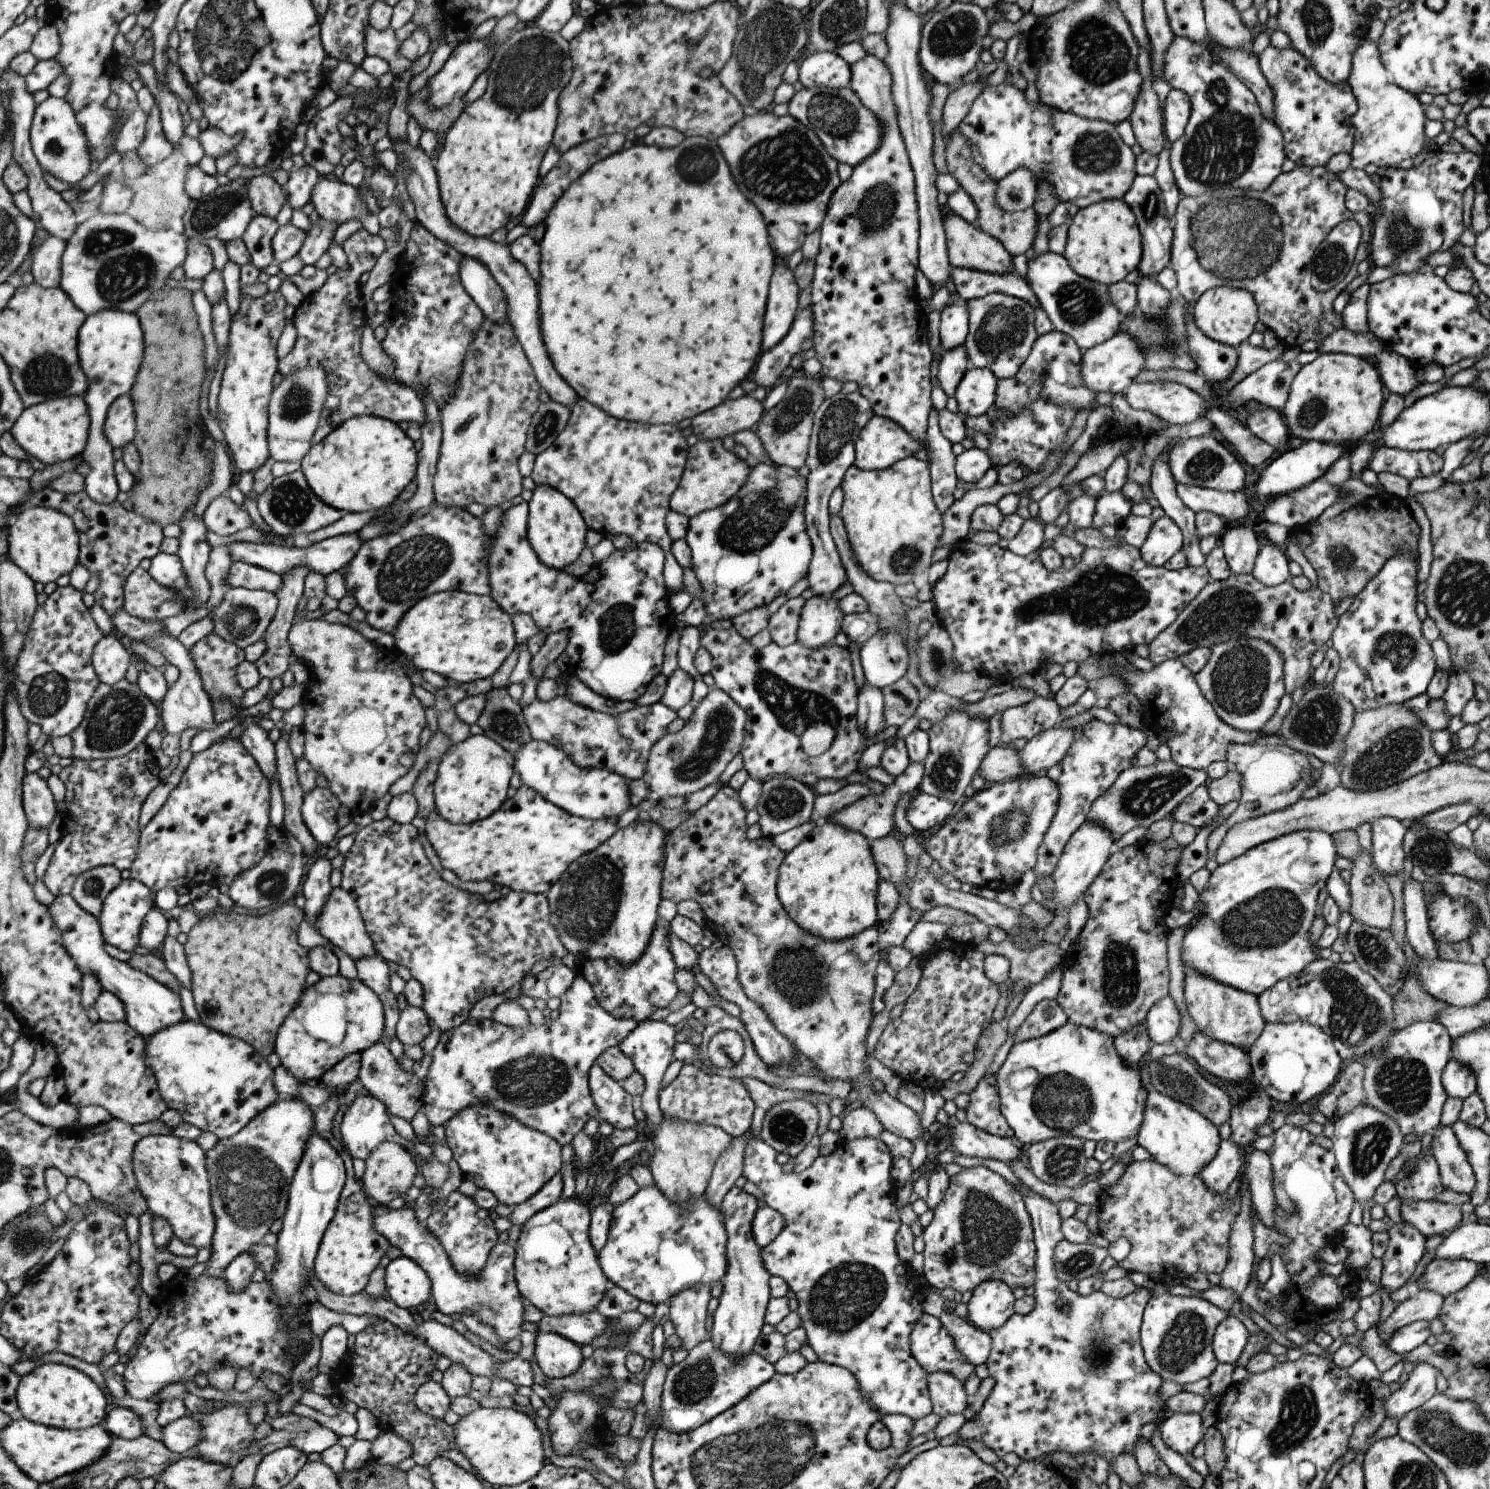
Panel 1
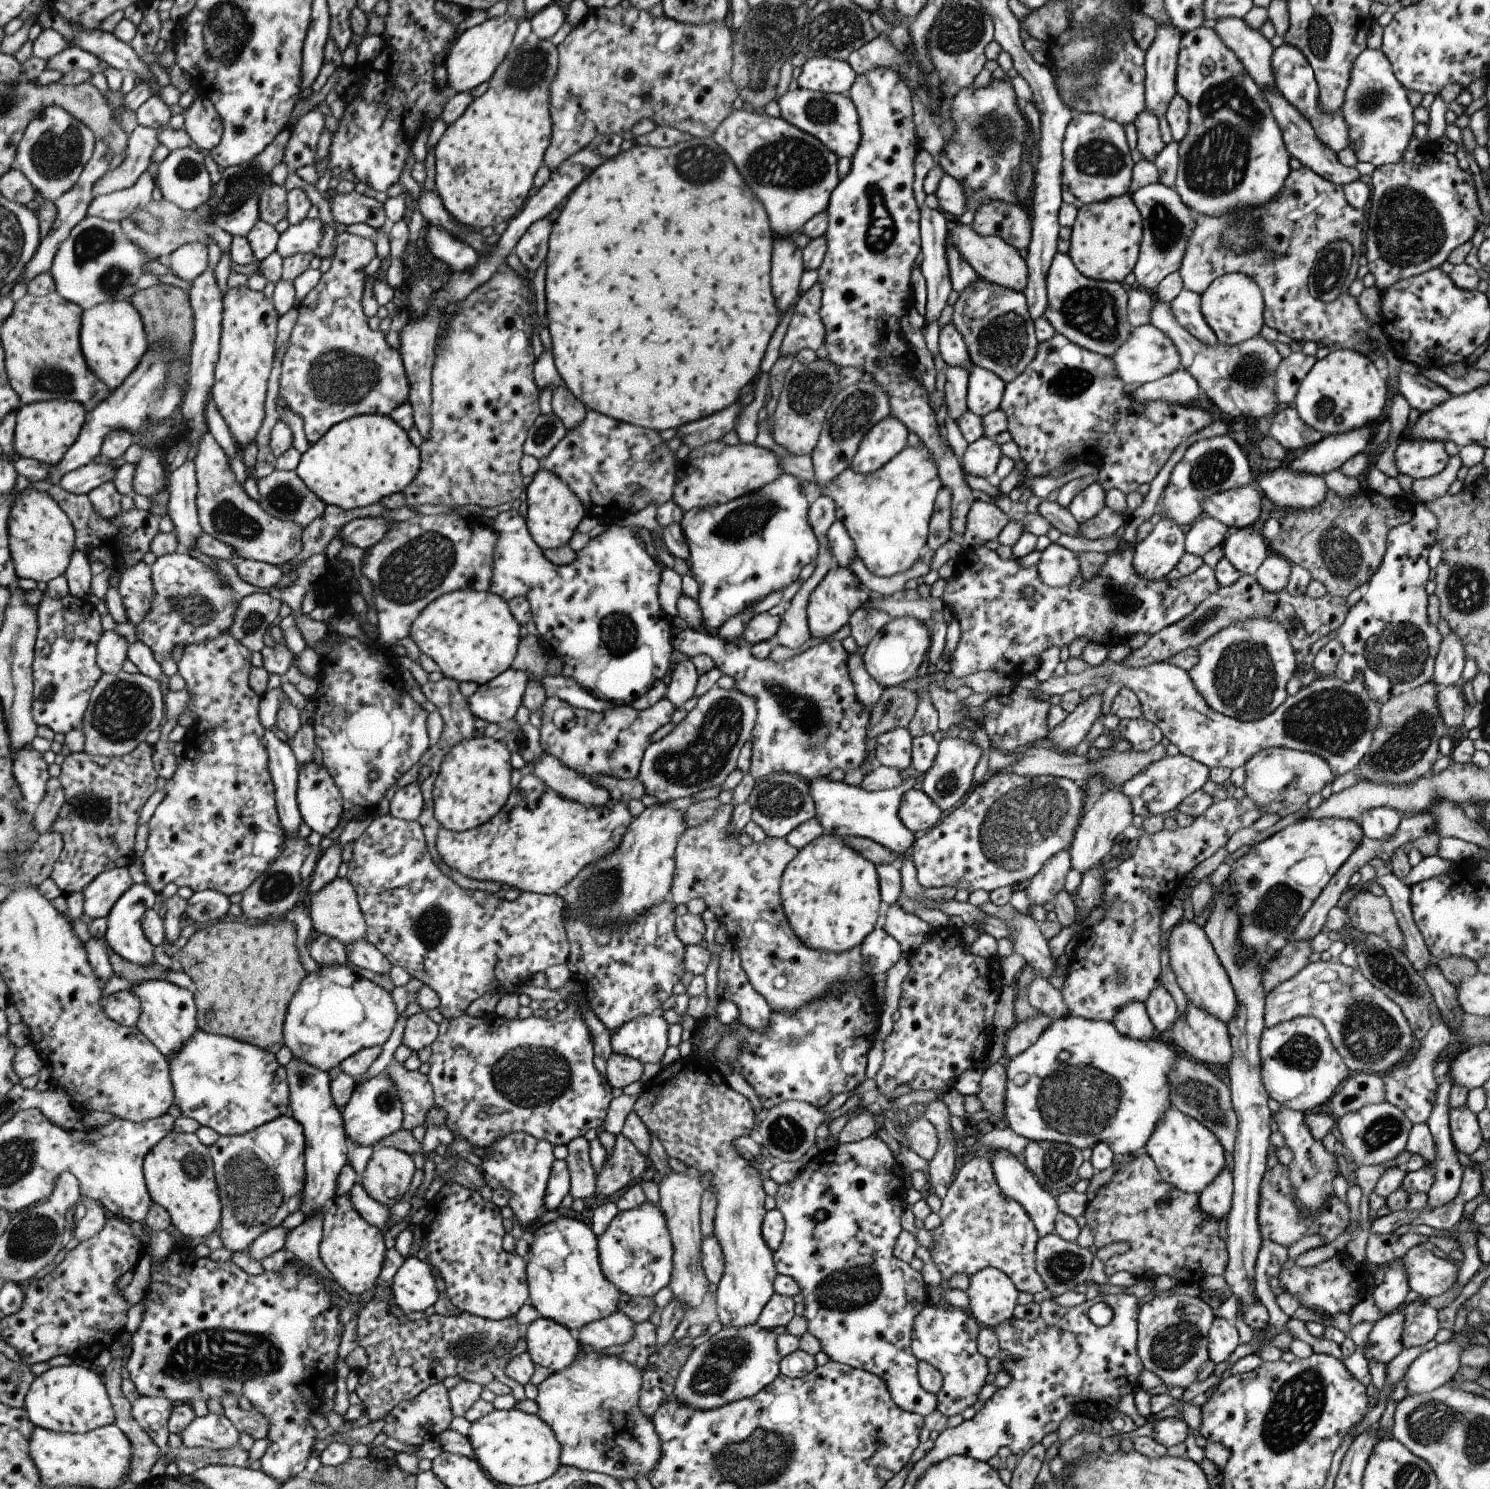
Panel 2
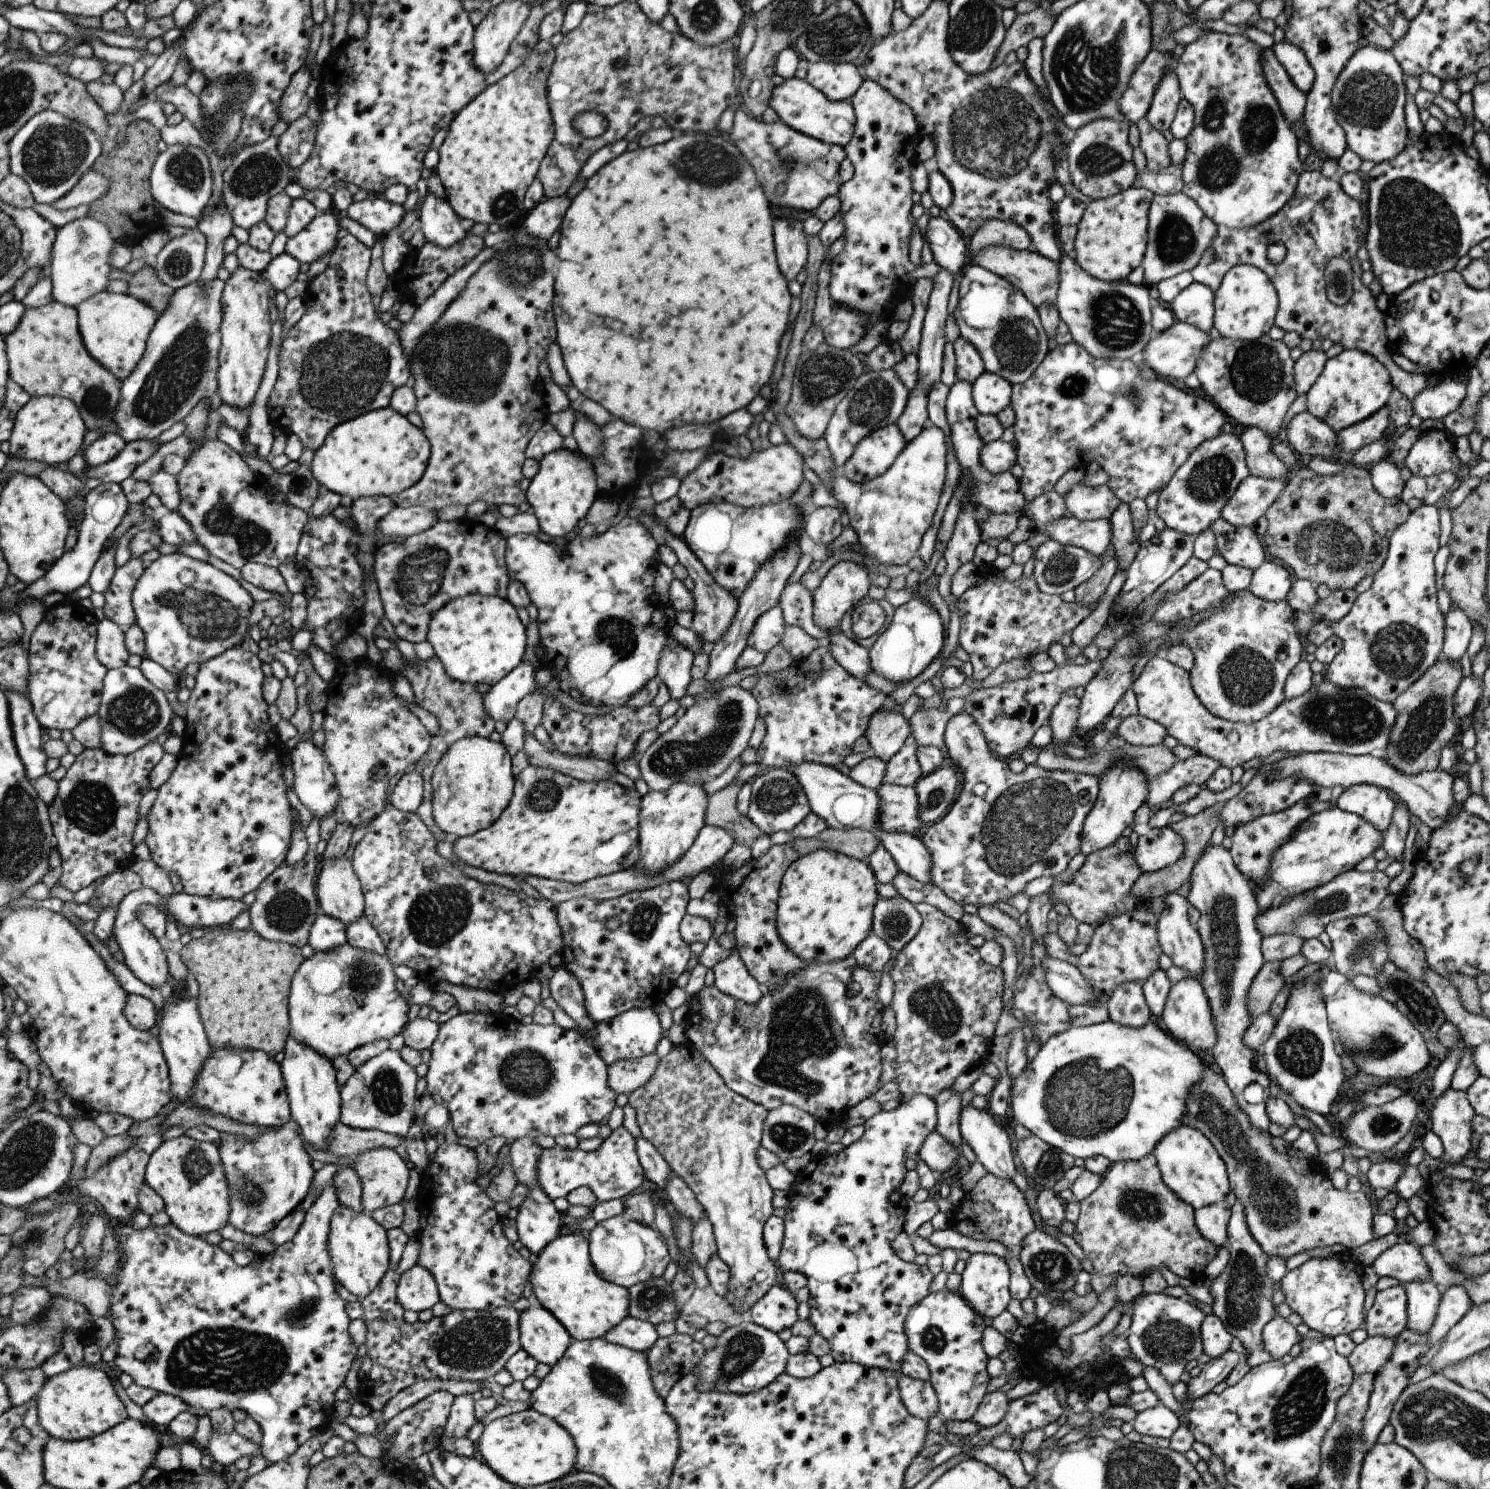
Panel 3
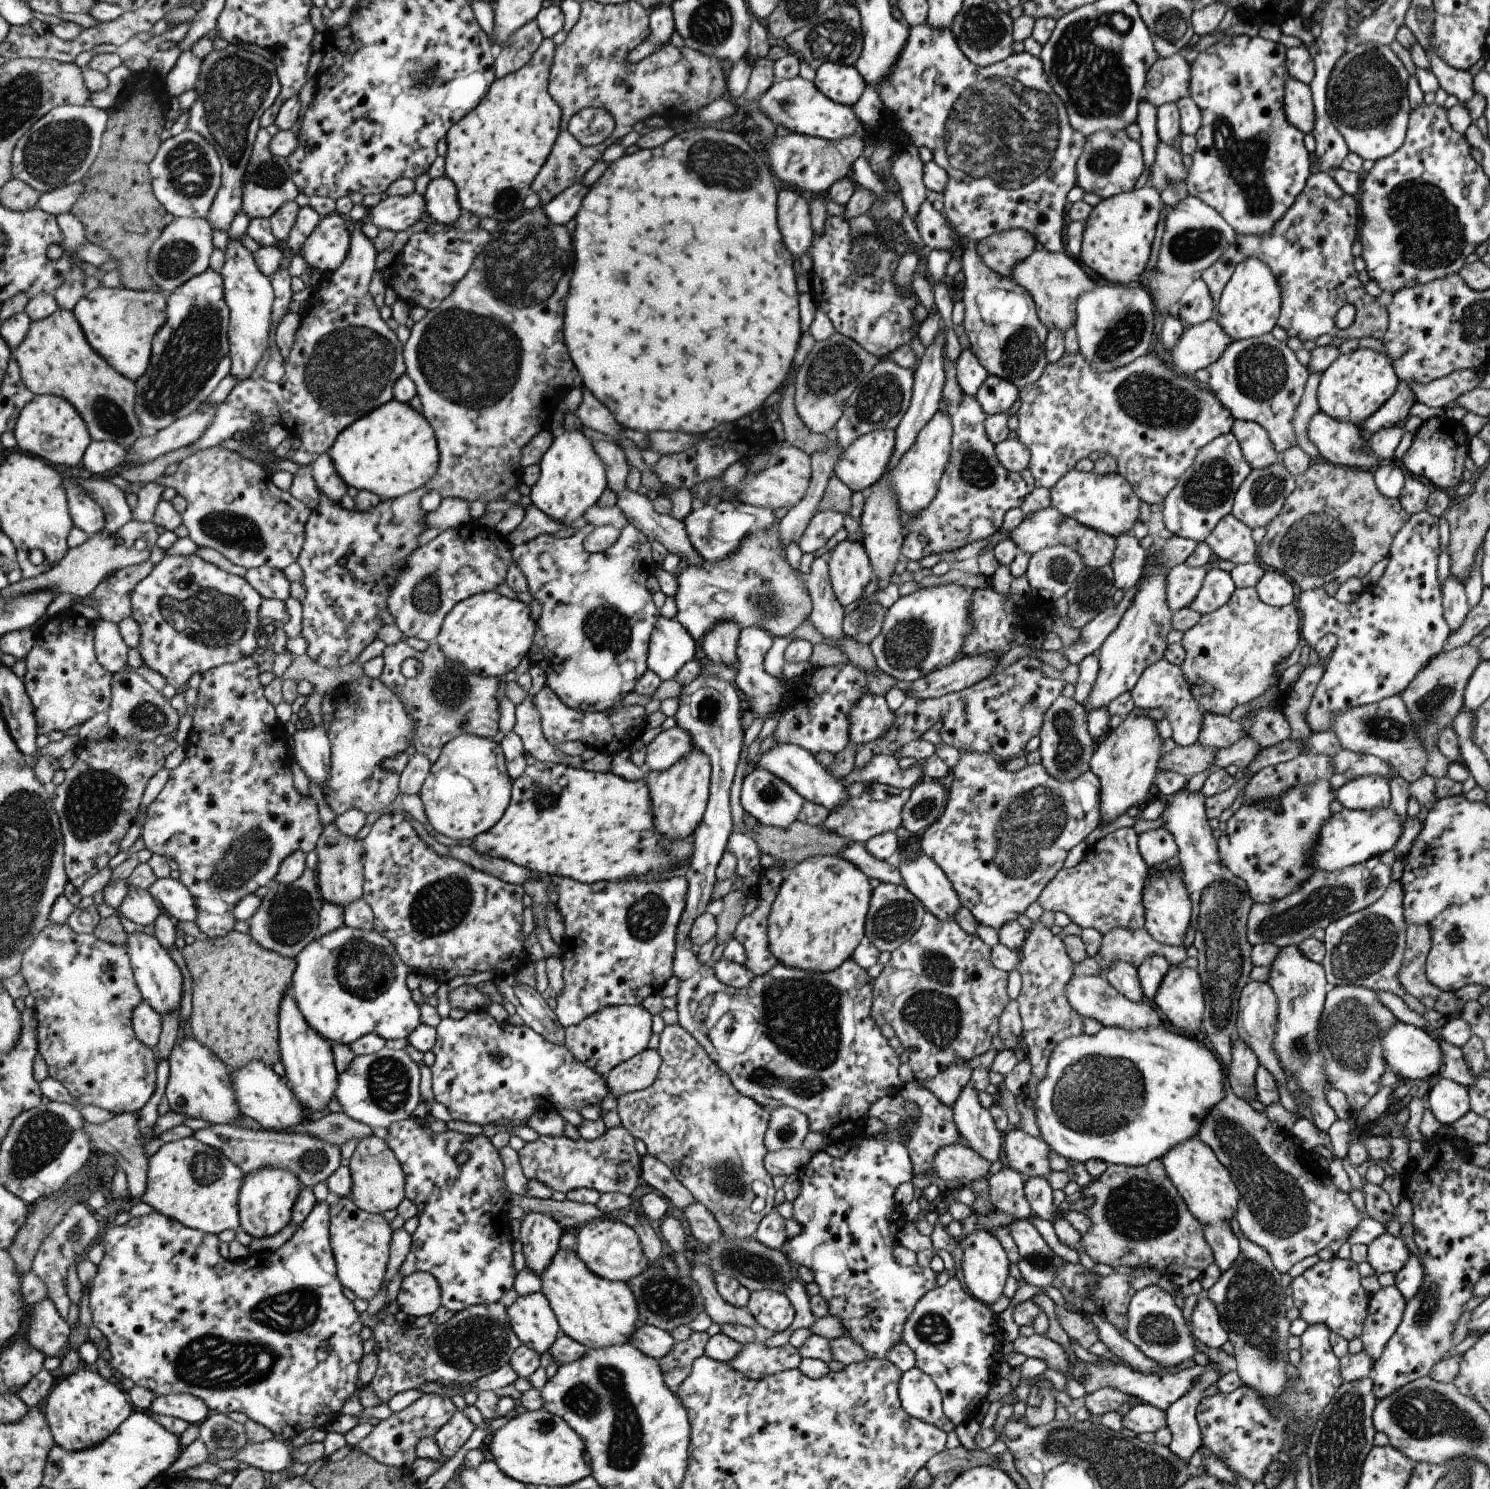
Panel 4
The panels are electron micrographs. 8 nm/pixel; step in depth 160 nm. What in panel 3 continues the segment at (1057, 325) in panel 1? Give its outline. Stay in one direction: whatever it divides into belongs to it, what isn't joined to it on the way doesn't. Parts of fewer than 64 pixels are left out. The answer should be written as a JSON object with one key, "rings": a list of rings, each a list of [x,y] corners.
{"rings":[[[1064,253],[1057,260],[1059,280],[1054,305],[1060,323],[1067,326],[1072,341],[1081,346],[1093,358],[1113,358],[1118,360],[1136,359],[1143,346],[1151,340],[1151,308],[1155,302],[1152,289],[1145,284],[1134,286],[1127,282],[1104,282],[1086,274],[1073,259]]]}

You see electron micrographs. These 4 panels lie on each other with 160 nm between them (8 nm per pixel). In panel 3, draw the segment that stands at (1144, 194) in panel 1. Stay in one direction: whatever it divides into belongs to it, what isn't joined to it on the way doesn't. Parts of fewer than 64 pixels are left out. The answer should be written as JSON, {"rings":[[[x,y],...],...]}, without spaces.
{"rings":[[[1185,194],[1154,195],[1147,208],[1147,241],[1140,263],[1143,268],[1142,284],[1153,289],[1157,282],[1191,270],[1209,248],[1215,234],[1217,225],[1203,215],[1197,204]]]}

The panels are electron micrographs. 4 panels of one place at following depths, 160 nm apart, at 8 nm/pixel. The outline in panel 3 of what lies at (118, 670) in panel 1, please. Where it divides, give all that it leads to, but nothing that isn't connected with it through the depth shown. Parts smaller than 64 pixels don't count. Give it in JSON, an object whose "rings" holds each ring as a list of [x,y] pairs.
{"rings":[[[106,618],[99,622],[96,652],[98,660],[107,669],[126,666],[130,651],[126,646],[126,632],[118,623]]]}

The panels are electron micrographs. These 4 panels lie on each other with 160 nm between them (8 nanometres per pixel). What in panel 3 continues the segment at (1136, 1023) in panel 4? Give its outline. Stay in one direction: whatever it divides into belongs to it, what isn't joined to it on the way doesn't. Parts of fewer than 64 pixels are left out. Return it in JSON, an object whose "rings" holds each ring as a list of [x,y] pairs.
{"rings":[[[1049,957],[1042,961],[1043,969],[1046,971],[1044,975],[1045,983],[1050,989],[1050,992],[1059,998],[1067,1006],[1069,1005],[1089,1005],[1096,1002],[1098,996],[1096,991],[1086,982],[1086,979],[1079,973],[1076,967],[1069,965],[1068,963],[1059,961]]]}

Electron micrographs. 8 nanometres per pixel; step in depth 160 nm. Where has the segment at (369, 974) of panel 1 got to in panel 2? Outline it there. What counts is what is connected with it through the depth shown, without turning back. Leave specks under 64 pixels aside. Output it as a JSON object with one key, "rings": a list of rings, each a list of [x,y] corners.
{"rings":[[[359,939],[346,944],[346,949],[350,962],[355,966],[377,974],[389,974],[392,971],[391,961],[369,939]]]}

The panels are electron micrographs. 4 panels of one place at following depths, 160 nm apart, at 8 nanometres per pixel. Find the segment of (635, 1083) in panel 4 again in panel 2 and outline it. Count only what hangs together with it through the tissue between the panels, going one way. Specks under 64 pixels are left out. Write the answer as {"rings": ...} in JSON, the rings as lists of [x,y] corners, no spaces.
{"rings":[[[611,1053],[605,1063],[604,1080],[611,1088],[620,1088],[639,1081],[643,1070],[642,1062],[627,1055]]]}

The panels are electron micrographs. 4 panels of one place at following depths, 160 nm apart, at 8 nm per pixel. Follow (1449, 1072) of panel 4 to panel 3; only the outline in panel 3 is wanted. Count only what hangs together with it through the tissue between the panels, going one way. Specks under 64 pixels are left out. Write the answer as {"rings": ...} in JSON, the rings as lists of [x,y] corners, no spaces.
{"rings":[[[1389,959],[1383,964],[1383,970],[1381,970],[1379,978],[1375,978],[1375,980],[1380,988],[1380,996],[1384,1000],[1387,1000],[1392,1006],[1395,1006],[1395,1009],[1400,1014],[1403,1014],[1413,1028],[1421,1034],[1428,1054],[1431,1057],[1437,1058],[1439,1061],[1443,1060],[1445,1054],[1447,1054],[1447,1049],[1437,1042],[1436,1033],[1439,1026],[1441,1026],[1446,1019],[1443,1012],[1438,1008],[1436,999],[1431,993],[1431,990],[1423,982],[1411,978],[1411,976],[1405,974],[1403,970],[1399,970]]]}

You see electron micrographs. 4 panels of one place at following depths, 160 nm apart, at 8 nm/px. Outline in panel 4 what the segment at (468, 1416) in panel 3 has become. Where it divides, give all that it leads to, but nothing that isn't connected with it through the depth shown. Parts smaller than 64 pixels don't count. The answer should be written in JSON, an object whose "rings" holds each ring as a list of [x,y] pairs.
{"rings":[[[461,1412],[455,1414],[432,1436],[444,1459],[451,1458],[475,1429],[474,1424]]]}

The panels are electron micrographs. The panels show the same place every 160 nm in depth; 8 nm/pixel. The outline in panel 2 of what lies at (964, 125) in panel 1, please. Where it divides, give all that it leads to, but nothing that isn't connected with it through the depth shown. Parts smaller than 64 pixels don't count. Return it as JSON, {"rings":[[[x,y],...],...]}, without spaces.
{"rings":[[[1073,113],[1062,138],[1061,182],[1083,205],[1121,196],[1128,192],[1134,165],[1122,125],[1097,113]]]}

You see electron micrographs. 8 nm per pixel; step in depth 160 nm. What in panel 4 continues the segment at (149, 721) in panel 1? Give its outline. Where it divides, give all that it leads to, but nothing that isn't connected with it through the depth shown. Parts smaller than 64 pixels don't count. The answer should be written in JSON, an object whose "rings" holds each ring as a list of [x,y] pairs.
{"rings":[[[128,667],[114,674],[112,703],[108,713],[108,725],[112,735],[130,740],[132,743],[152,742],[163,734],[173,737],[179,728],[179,712],[169,704],[160,690],[153,688],[136,670]]]}

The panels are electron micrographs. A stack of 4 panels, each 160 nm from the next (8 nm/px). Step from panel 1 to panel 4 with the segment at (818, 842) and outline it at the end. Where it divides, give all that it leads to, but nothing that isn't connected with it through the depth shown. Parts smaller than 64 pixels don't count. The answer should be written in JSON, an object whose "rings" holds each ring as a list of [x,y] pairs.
{"rings":[[[833,855],[809,857],[787,870],[767,917],[767,948],[777,963],[786,967],[825,973],[851,956],[864,936],[864,918],[871,896],[869,879],[850,862]]]}

